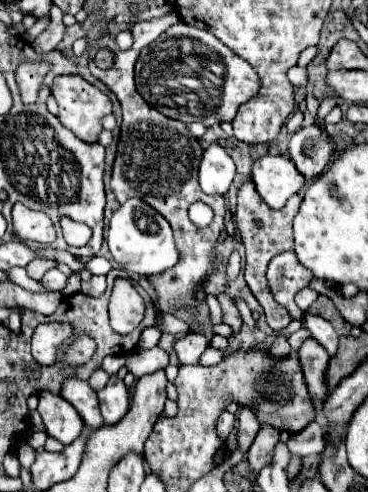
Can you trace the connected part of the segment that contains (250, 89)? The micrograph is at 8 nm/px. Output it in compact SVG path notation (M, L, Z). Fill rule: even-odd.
M179 23L161 35L161 39L147 45L135 65L135 83L141 97L159 109L165 117L191 123L199 121L207 127L233 121L239 105L255 97L259 91L259 77L247 61L231 53L213 33ZM183 75L185 79L177 79Z

